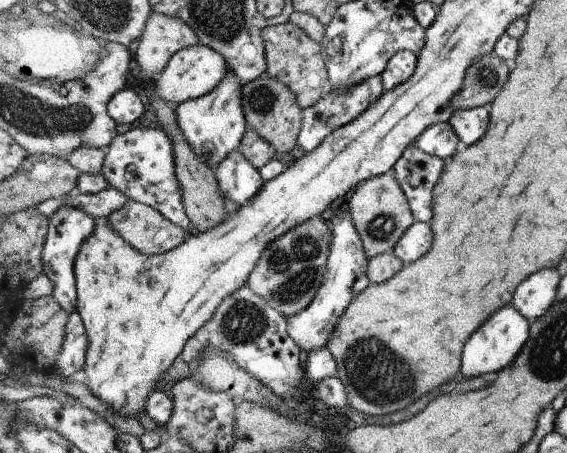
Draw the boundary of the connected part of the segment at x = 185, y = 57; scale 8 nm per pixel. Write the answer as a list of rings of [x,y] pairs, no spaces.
[[[198,43],[180,50],[173,57],[168,68],[157,78],[157,94],[165,98],[167,102],[171,102],[174,107],[178,107],[184,101],[204,97],[215,90],[217,85],[224,80],[226,73],[228,73],[228,65],[224,55],[220,51],[213,50],[212,47]]]

